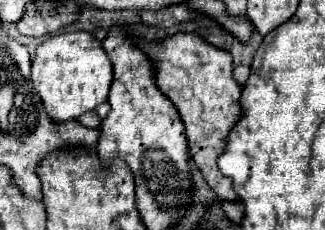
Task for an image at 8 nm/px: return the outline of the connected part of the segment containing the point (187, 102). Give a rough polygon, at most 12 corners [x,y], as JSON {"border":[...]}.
{"border":[[197,34],[139,46],[181,114],[191,158],[239,200],[217,158],[241,118],[231,54]]}

